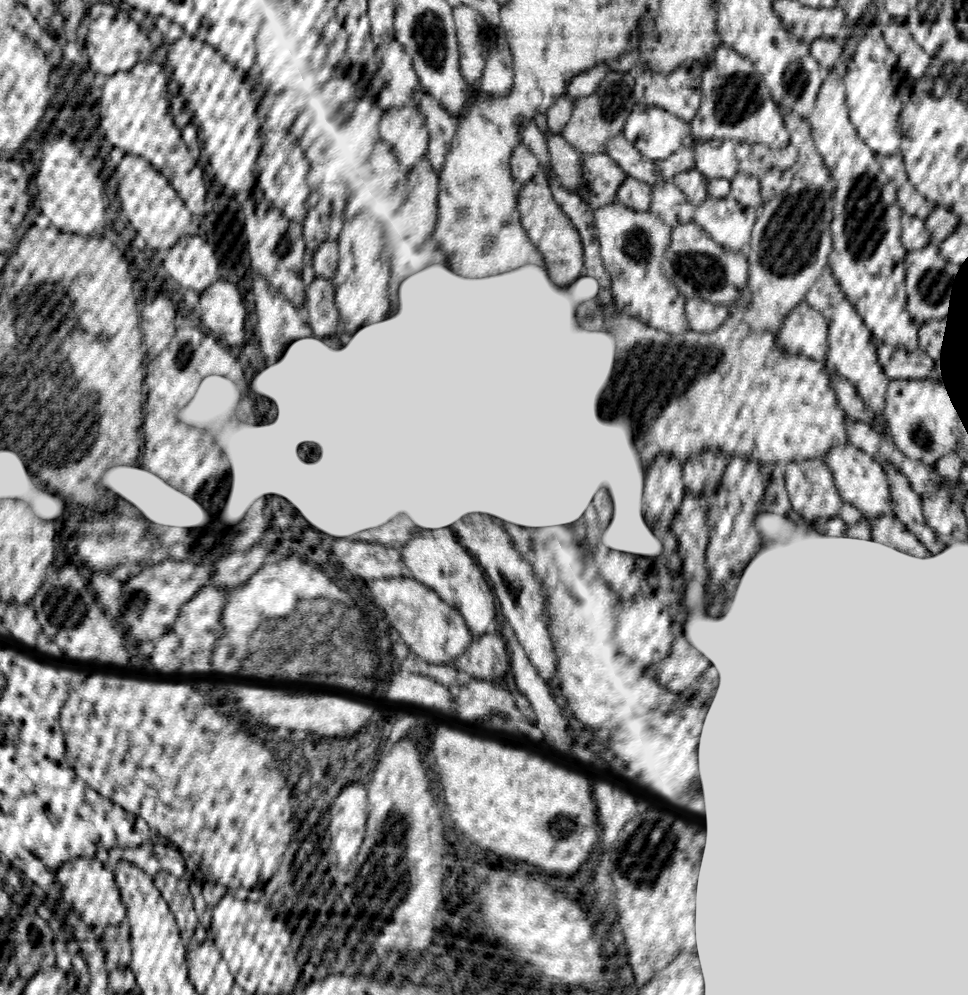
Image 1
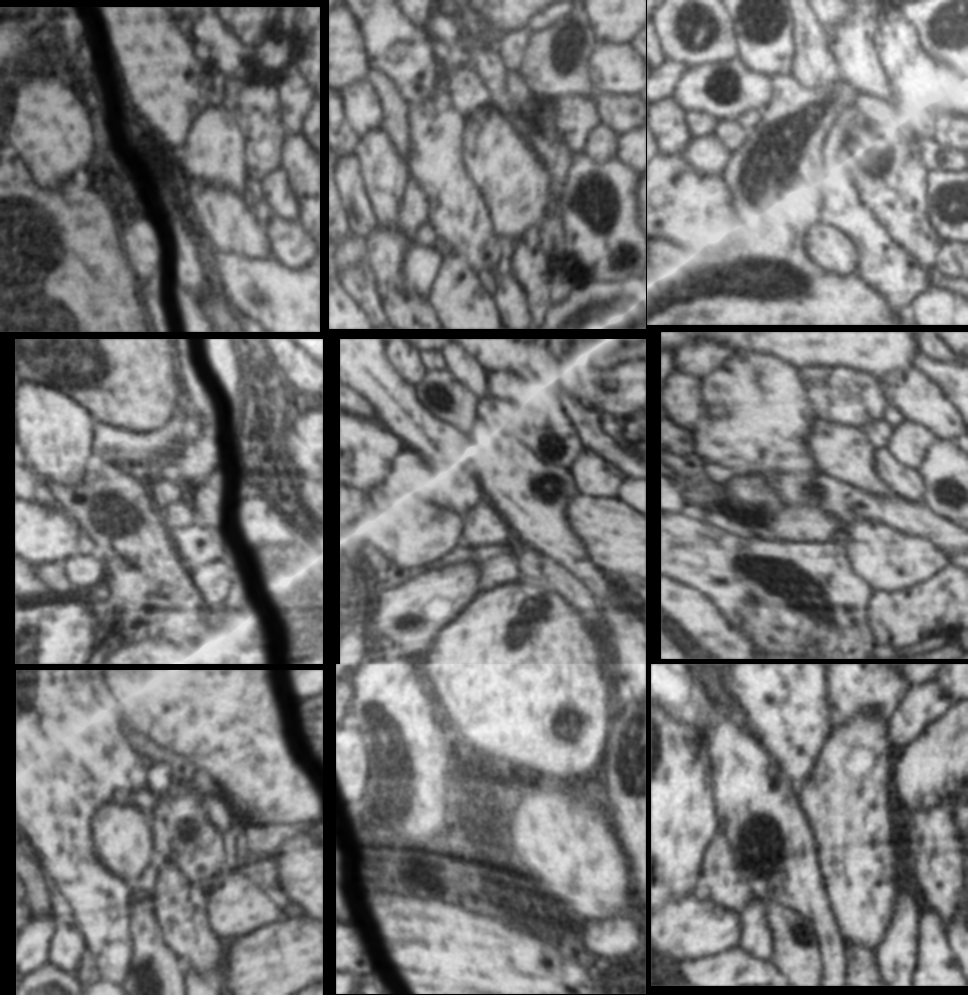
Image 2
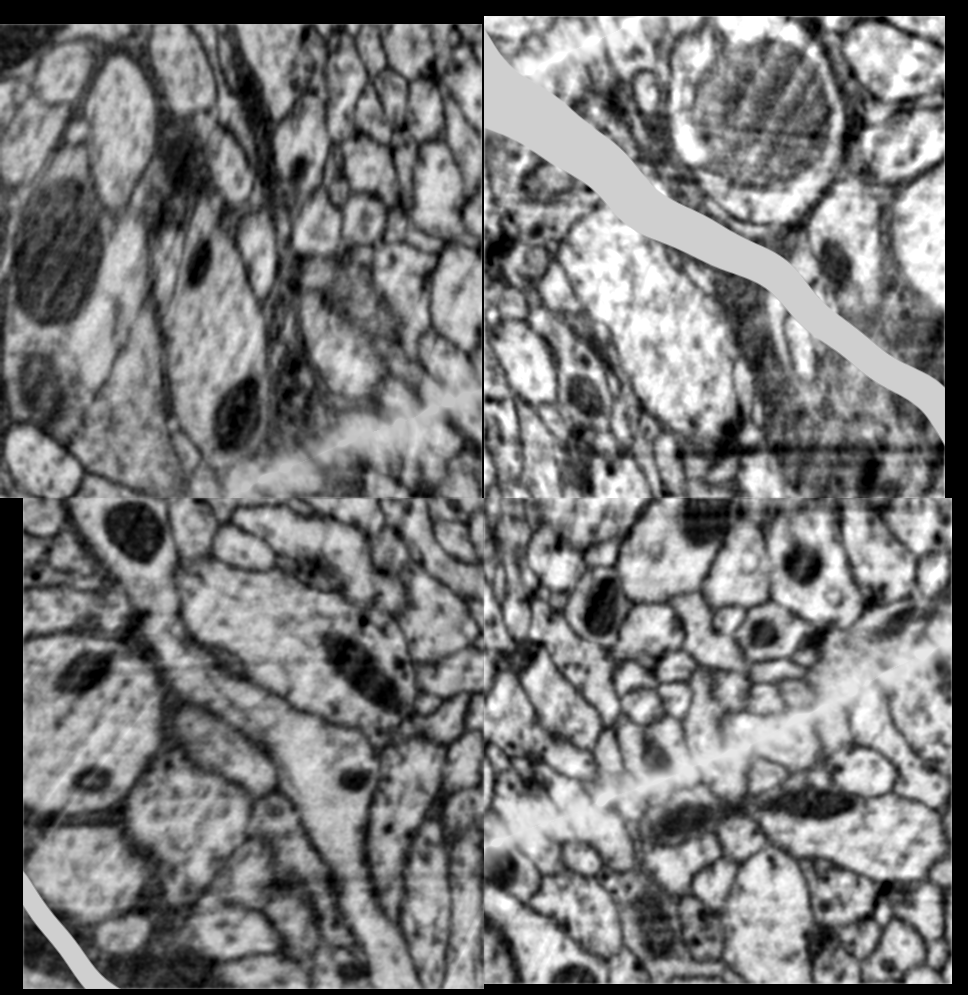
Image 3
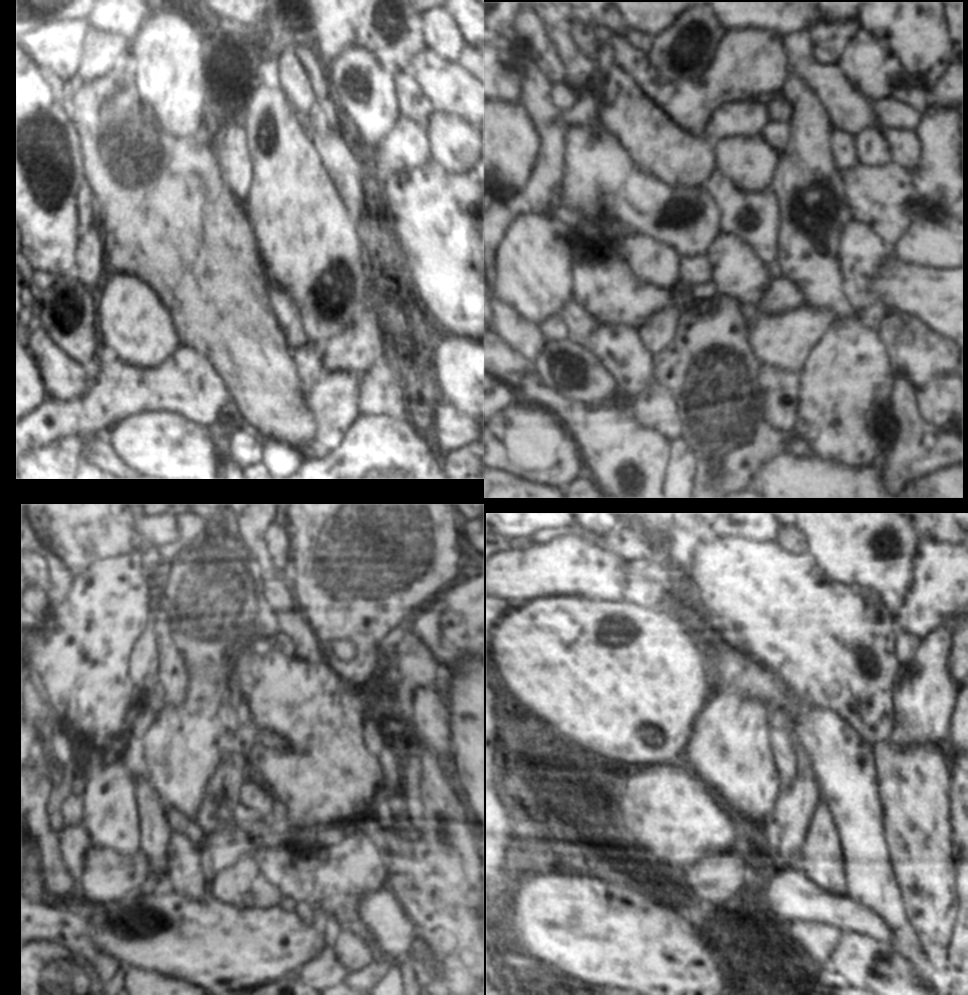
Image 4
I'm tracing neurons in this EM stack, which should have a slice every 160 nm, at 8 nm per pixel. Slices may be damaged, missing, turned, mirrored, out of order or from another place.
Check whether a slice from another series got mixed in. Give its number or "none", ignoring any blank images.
none

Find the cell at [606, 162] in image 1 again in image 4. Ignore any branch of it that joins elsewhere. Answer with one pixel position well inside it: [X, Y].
[743, 118]

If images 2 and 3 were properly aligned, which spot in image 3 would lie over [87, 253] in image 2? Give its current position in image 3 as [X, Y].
[117, 287]

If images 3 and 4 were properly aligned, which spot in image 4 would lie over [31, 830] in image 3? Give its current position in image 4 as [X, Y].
[592, 782]

